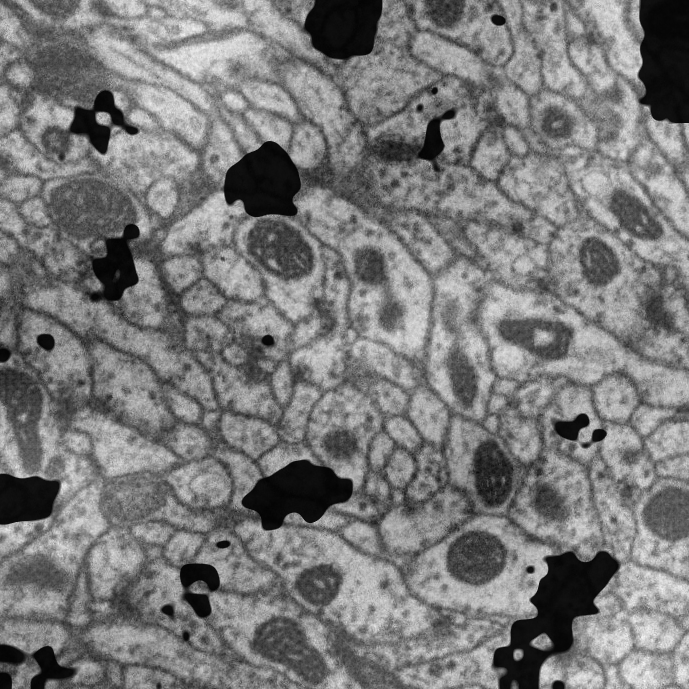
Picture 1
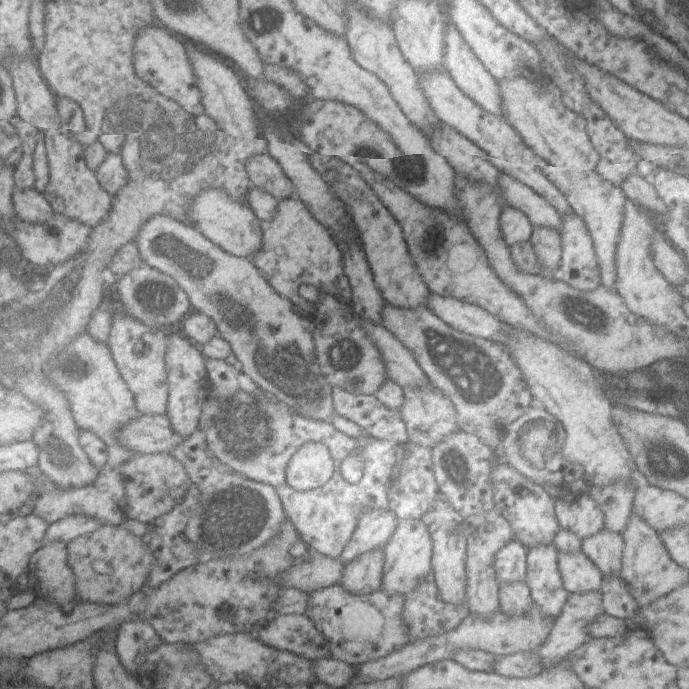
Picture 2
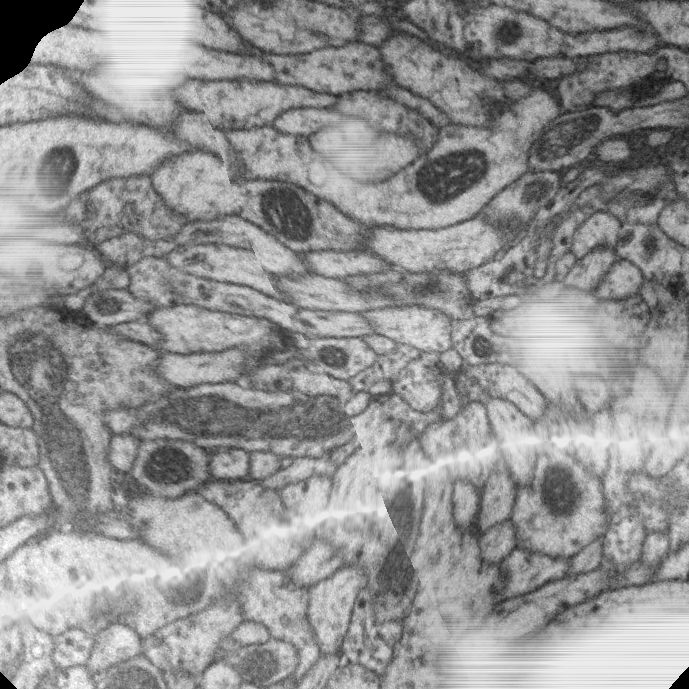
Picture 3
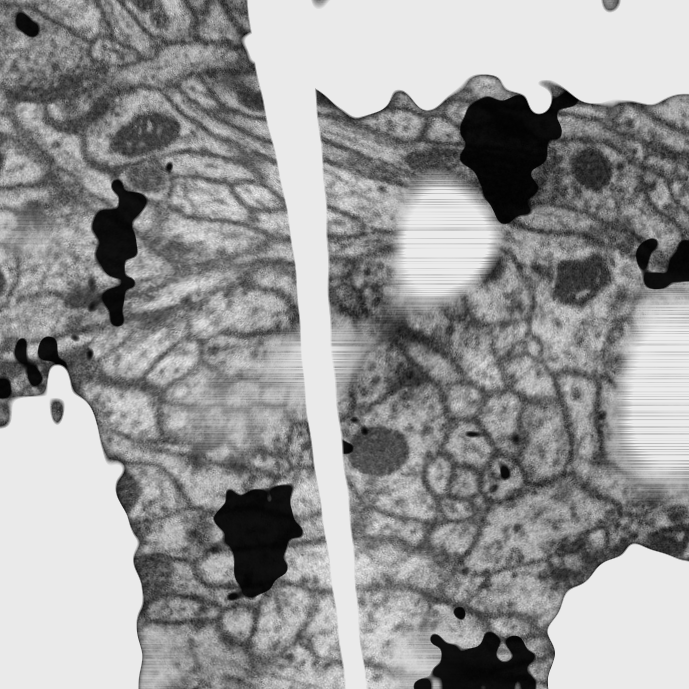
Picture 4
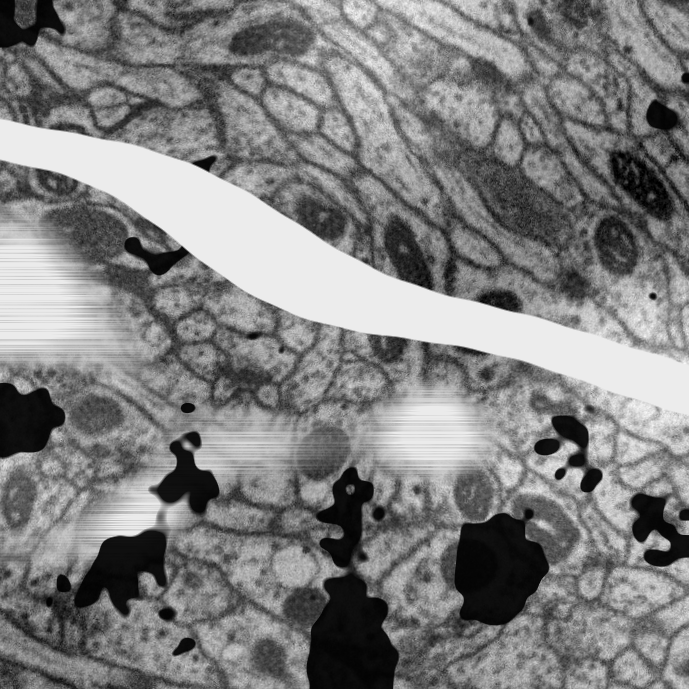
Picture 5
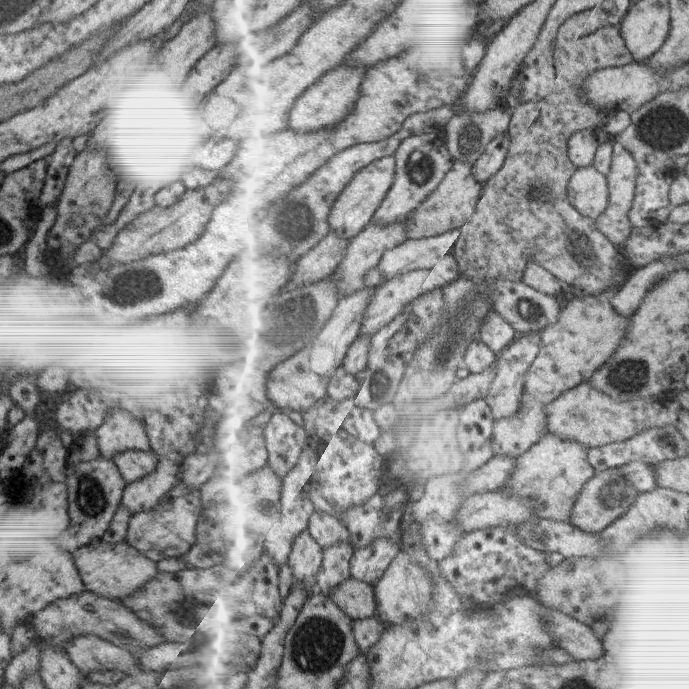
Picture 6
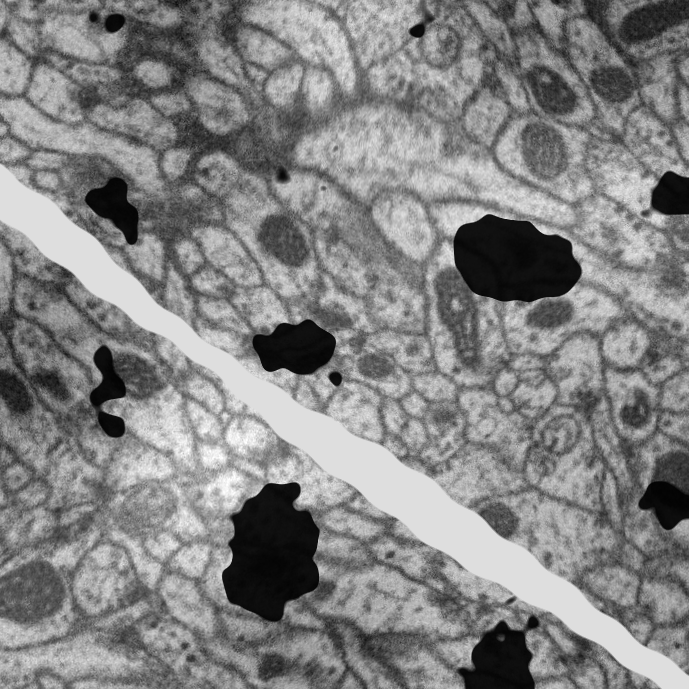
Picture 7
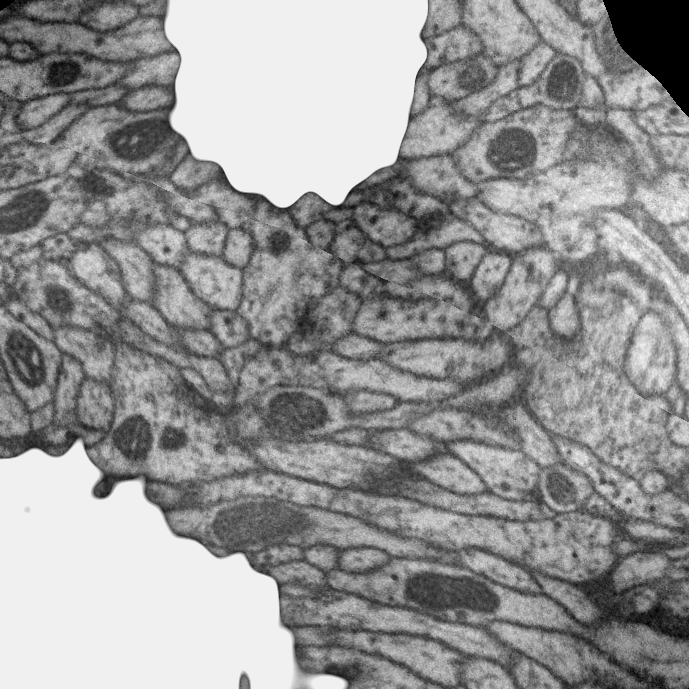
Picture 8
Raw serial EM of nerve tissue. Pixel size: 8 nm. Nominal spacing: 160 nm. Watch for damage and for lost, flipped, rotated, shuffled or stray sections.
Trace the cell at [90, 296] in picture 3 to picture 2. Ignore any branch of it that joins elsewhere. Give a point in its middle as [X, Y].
[265, 173]

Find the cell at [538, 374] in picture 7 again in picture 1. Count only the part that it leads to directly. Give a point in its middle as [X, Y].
[523, 436]

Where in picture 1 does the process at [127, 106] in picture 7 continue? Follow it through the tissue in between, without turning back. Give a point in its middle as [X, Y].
[138, 158]

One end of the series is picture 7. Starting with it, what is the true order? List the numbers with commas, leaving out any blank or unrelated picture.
7, 1, 5, 4, 8, 6, 3, 2

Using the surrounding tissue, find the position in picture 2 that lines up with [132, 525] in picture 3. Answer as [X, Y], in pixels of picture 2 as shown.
[95, 314]

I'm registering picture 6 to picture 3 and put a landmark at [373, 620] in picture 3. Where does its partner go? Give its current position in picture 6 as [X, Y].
[499, 555]

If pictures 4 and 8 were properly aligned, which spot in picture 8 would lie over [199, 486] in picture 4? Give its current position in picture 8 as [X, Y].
[428, 175]

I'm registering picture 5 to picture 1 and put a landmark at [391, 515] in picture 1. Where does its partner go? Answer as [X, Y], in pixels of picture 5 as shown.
[376, 527]

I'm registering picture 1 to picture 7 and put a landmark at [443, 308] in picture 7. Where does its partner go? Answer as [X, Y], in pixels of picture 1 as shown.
[436, 305]

